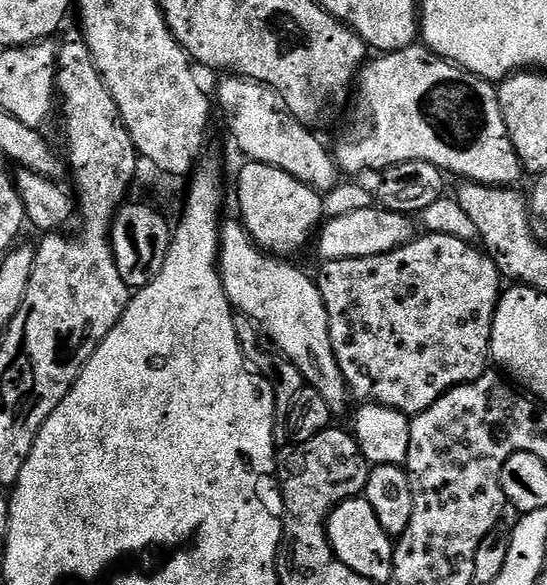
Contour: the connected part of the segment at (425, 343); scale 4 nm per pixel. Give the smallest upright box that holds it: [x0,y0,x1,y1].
[317,234,501,417]

